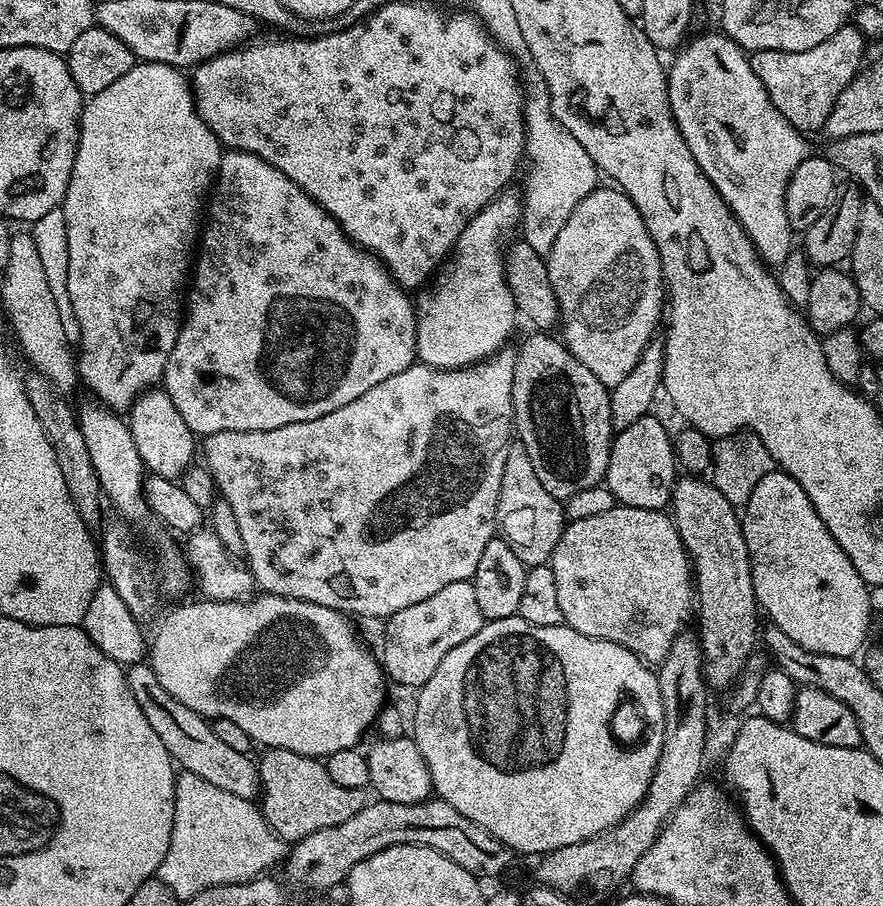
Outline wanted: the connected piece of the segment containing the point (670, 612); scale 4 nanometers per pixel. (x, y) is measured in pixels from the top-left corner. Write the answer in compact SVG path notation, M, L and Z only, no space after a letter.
M617 506L602 514L593 514L590 518L578 518L565 523L562 538L558 538L558 546L554 546L550 567L554 570L554 583L558 586L558 607L562 610L564 623L578 630L578 634L586 634L590 638L602 638L606 642L618 642L618 646L626 646L626 650L633 652L639 660L643 660L649 666L659 666L666 658L666 654L670 654L670 646L674 646L677 636L685 631L684 619L690 616L694 608L693 565L689 561L688 551L684 549L676 523L672 521L667 511L659 508L642 510Z

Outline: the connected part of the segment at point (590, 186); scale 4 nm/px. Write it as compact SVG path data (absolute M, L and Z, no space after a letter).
M536 78L532 85L527 85L524 97L524 154L526 157L526 167L524 172L524 192L522 191L522 211L520 214L519 231L524 232L523 243L530 246L538 255L547 257L549 250L554 246L554 238L558 238L558 233L562 231L562 226L566 226L566 218L590 194L598 187L598 169L596 163L582 150L582 142L558 122L558 118L553 114L550 106L550 94L543 79Z

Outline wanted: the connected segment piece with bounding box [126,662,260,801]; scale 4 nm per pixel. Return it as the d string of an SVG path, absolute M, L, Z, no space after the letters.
M141 662L127 665L126 675L130 694L134 694L134 702L146 714L146 722L150 722L154 734L162 738L162 746L172 756L173 761L183 771L198 774L198 778L206 778L213 786L219 786L230 794L238 794L238 798L255 801L260 795L260 769L255 759L247 752L239 752L231 746L225 746L214 734L211 723L199 716L190 706L182 706L178 698L166 694L162 690L162 682L154 674L151 663Z

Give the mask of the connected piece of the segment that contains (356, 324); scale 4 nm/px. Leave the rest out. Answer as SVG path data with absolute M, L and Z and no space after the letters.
M228 150L221 155L214 191L206 204L206 219L198 240L198 255L194 260L190 288L191 284L192 293L186 296L180 333L166 362L162 388L170 394L174 406L178 406L178 414L182 414L186 426L190 426L197 437L218 434L222 430L278 430L278 426L322 418L322 414L330 414L330 410L339 410L346 406L346 402L362 398L362 394L378 386L378 382L386 382L386 378L402 374L402 370L409 368L416 360L416 310L413 297L393 280L387 268L371 252L364 251L341 230L340 223L313 196L286 178L282 170L249 152Z

